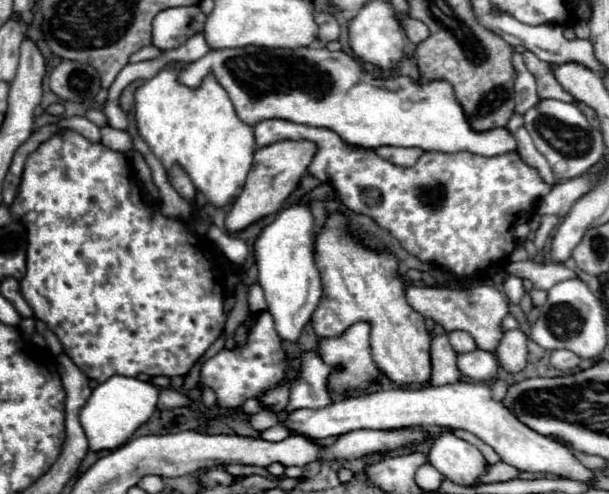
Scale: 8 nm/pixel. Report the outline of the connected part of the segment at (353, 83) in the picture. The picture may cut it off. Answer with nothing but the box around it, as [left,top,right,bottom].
[179,46,517,156]

